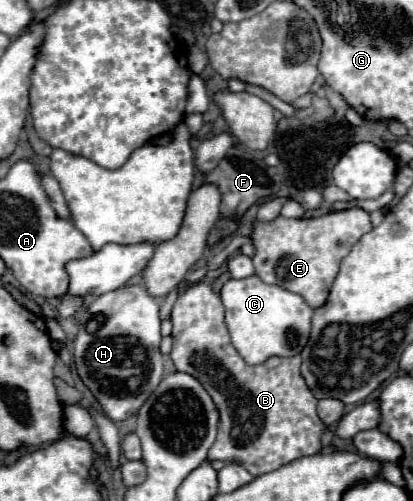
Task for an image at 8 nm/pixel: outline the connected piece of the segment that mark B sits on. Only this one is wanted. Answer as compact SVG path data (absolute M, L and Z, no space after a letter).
M205 282L191 284L177 296L171 322L173 350L169 356L175 370L197 378L219 410L219 432L209 450L209 460L235 462L259 476L295 458L321 452L319 438L325 424L319 420L317 400L299 372L299 356L271 356L263 364L249 366L229 340L219 294Z

